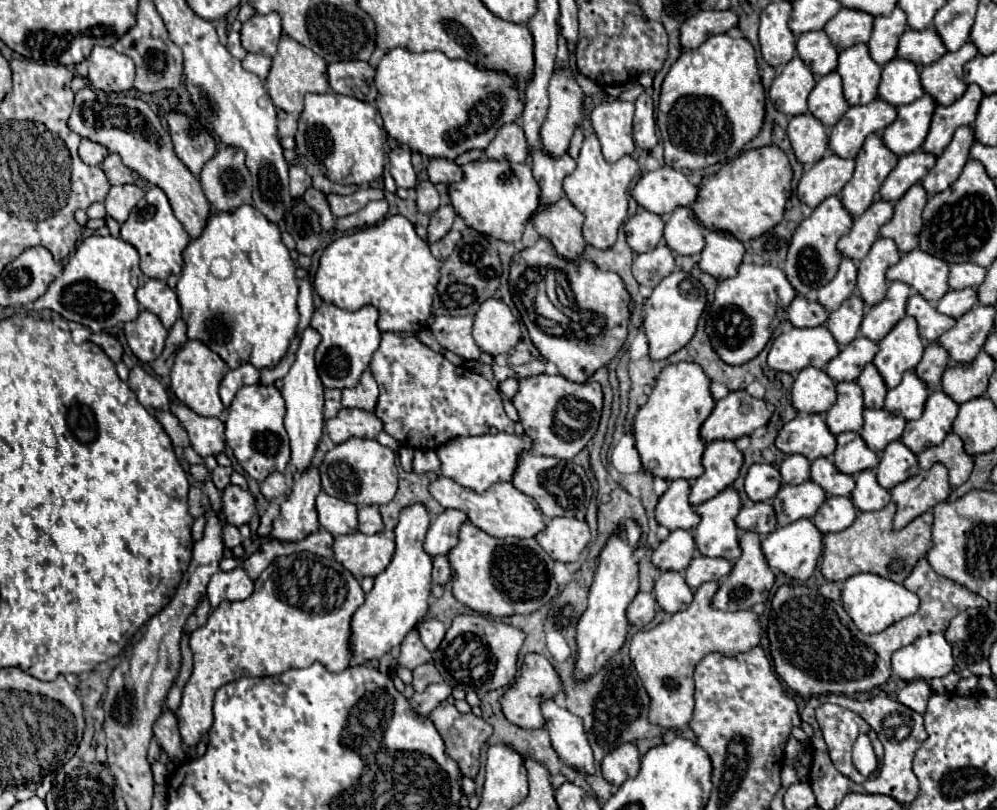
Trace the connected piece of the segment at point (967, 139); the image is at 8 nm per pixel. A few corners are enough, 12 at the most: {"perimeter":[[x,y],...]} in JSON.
{"perimeter":[[961,126],[921,182],[929,194],[957,180],[975,142]]}

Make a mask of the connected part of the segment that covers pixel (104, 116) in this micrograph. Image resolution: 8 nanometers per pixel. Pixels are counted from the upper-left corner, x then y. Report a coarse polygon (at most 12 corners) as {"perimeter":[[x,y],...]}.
{"perimeter":[[75,94],[69,128],[167,194],[189,238],[213,212],[143,100]]}

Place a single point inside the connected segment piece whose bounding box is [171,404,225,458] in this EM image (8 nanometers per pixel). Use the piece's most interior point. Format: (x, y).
(206, 434)

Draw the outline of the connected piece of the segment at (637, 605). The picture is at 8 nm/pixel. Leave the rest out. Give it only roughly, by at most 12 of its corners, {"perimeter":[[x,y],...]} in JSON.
{"perimeter":[[639,592],[627,608],[631,624],[643,628],[653,620],[657,600]]}

